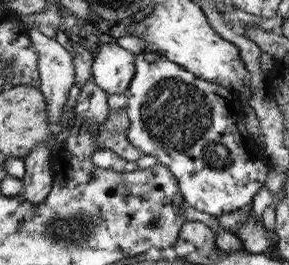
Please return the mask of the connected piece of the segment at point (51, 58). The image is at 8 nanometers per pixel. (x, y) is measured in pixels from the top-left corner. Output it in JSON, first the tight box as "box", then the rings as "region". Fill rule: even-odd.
{"box":[28,26,75,133],"region":[[[37,26],[28,29],[28,37],[31,39],[31,43],[35,46],[39,56],[38,71],[40,83],[37,87],[46,97],[46,106],[49,108],[50,113],[50,129],[52,132],[58,133],[57,123],[59,123],[59,119],[63,115],[69,91],[75,83],[73,56],[57,40],[48,38],[47,35],[41,33]]]}

